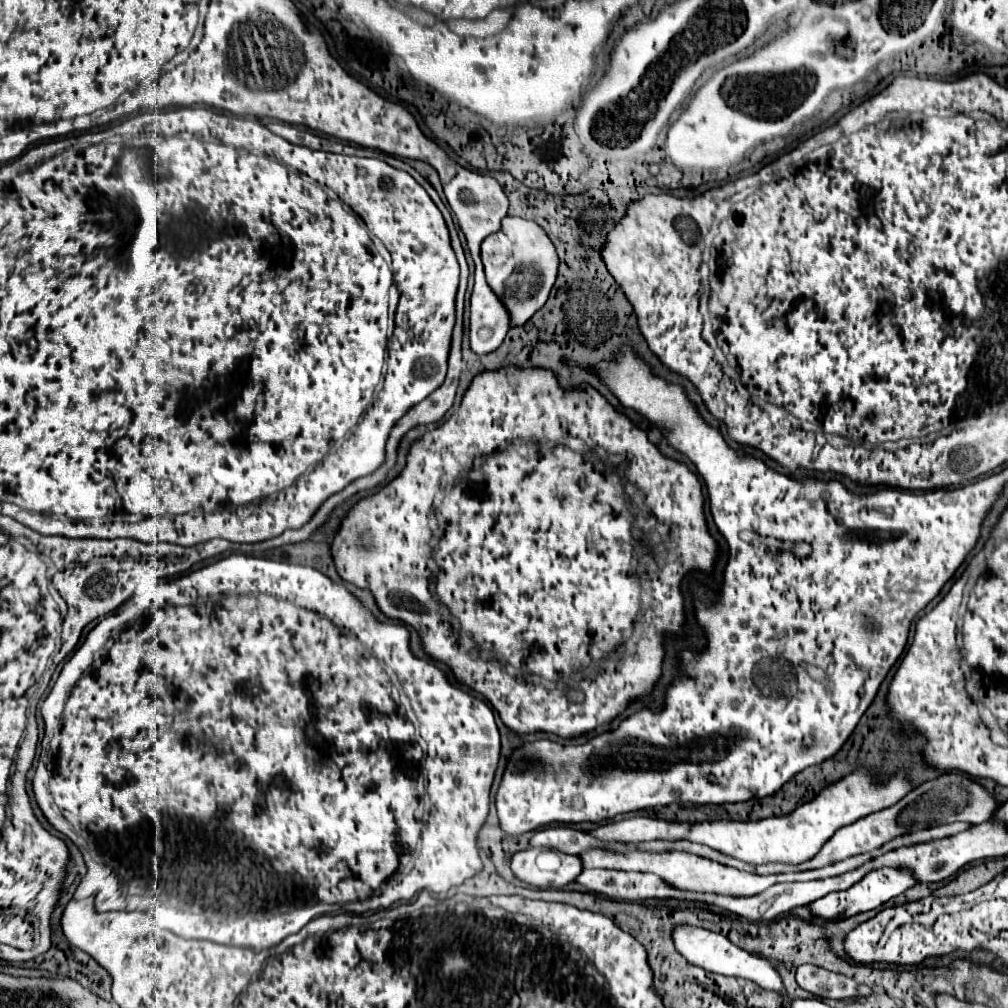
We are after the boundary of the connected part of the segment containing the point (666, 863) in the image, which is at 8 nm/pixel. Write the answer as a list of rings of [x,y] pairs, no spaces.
[[[915,833],[891,839],[891,843],[885,843],[885,847],[879,847],[877,851],[869,851],[869,853],[861,853],[861,855],[853,855],[849,859],[843,859],[841,863],[833,863],[829,867],[823,869],[811,869],[811,871],[801,871],[801,873],[779,873],[779,875],[755,875],[755,873],[747,873],[747,871],[739,871],[735,867],[727,867],[721,863],[715,863],[711,859],[687,853],[687,851],[661,851],[661,853],[647,853],[647,851],[625,851],[625,853],[615,853],[615,851],[607,851],[607,849],[597,849],[597,851],[585,851],[585,855],[581,855],[583,859],[583,867],[591,869],[591,867],[599,867],[599,869],[619,869],[619,871],[649,871],[655,873],[659,877],[663,877],[667,883],[685,889],[685,891],[711,891],[711,893],[723,893],[723,895],[757,895],[761,891],[765,891],[767,887],[775,885],[775,883],[787,883],[787,881],[813,881],[813,879],[827,879],[827,877],[835,877],[841,875],[845,871],[851,871],[855,867],[859,867],[861,863],[883,855],[887,851],[893,851],[901,845],[911,845],[911,839],[917,837]]]

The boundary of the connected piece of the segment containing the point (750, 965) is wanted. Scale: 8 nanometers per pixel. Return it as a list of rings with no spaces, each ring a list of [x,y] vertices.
[[[675,925],[671,931],[671,939],[677,947],[677,951],[693,965],[703,967],[707,971],[713,973],[721,973],[721,975],[731,975],[731,977],[743,977],[743,979],[751,979],[755,983],[759,983],[763,989],[769,991],[777,991],[777,993],[785,993],[783,983],[779,973],[773,969],[771,961],[753,953],[747,953],[743,949],[739,949],[737,945],[733,945],[727,937],[713,933],[709,929],[703,927],[693,927],[693,925]]]

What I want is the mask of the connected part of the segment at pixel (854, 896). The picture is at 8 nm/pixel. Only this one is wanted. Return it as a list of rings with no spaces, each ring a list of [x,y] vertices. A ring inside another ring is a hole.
[[[881,867],[875,869],[871,873],[867,873],[859,883],[855,883],[853,887],[845,889],[845,891],[837,891],[837,893],[829,893],[817,901],[813,901],[811,913],[817,917],[827,917],[827,919],[837,919],[837,917],[851,917],[863,911],[871,911],[881,907],[883,903],[887,903],[889,899],[895,899],[897,895],[901,895],[903,891],[907,891],[909,887],[913,887],[917,883],[917,879],[913,877],[913,873],[909,869],[897,869],[897,867]]]

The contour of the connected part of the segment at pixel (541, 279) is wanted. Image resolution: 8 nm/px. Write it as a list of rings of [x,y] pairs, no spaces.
[[[505,217],[501,229],[483,241],[481,259],[485,265],[487,283],[511,313],[511,327],[523,325],[545,305],[551,283],[557,277],[559,257],[543,227],[521,217]]]

